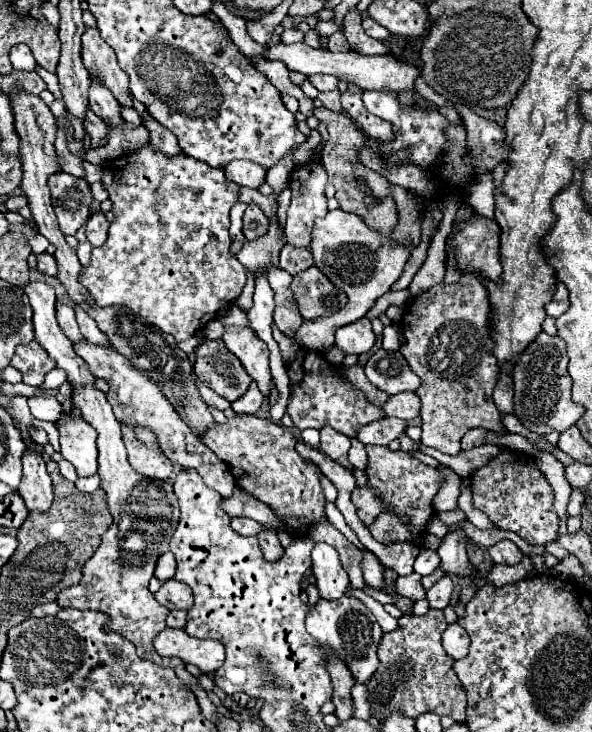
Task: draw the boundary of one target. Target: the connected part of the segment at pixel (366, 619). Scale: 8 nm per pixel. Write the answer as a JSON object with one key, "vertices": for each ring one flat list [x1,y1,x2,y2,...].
{"vertices":[[344,594,338,600,320,600,308,614,306,618,306,630,308,634,312,634,318,642,324,642,328,646,332,646,334,650,338,650,344,656,344,662,348,664,350,672,354,674,356,682,366,684,368,678,376,672,378,668,378,656,376,650,380,646,382,640,382,630,374,618,374,614,354,596]]}

